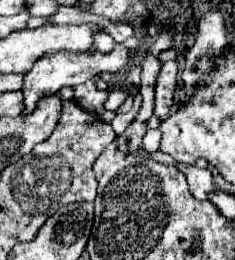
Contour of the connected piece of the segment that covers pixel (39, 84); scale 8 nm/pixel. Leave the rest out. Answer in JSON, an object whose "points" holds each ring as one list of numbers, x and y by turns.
{"points":[[118,43,114,47,112,53,100,53,96,51,94,55,88,55,88,53,68,53,68,51,60,51,60,53,48,53,44,57,40,57,34,67,24,75,24,87,22,87,22,93,24,93,24,103,26,103,26,109,22,115,30,115,38,101,42,97,48,97,48,95,54,95,58,93,62,87,76,87,88,79,92,79,94,75,98,75,100,71,108,71,108,73,118,73,128,61,128,49,124,49,122,43]]}

